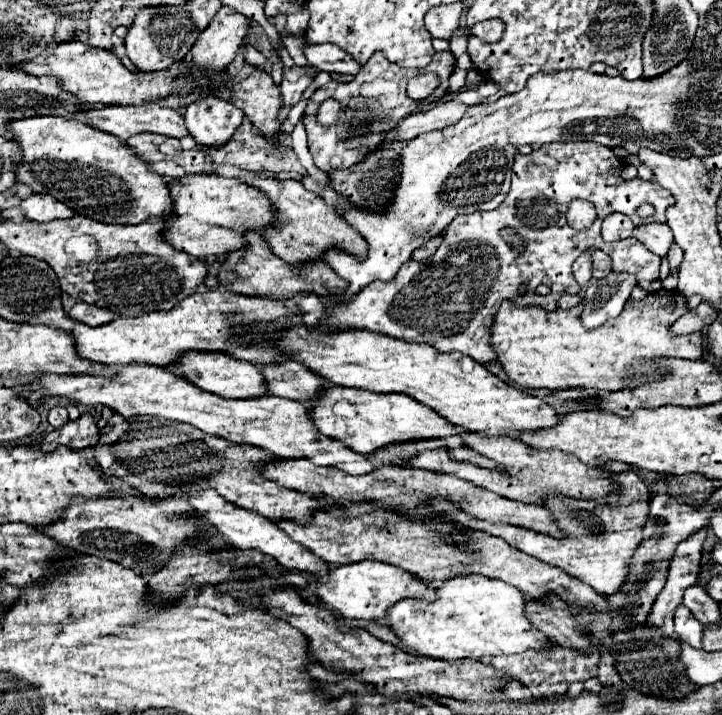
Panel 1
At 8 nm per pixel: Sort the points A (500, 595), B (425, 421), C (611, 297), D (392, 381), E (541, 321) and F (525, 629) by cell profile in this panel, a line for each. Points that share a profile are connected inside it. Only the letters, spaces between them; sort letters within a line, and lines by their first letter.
A F
B
C
D
E

